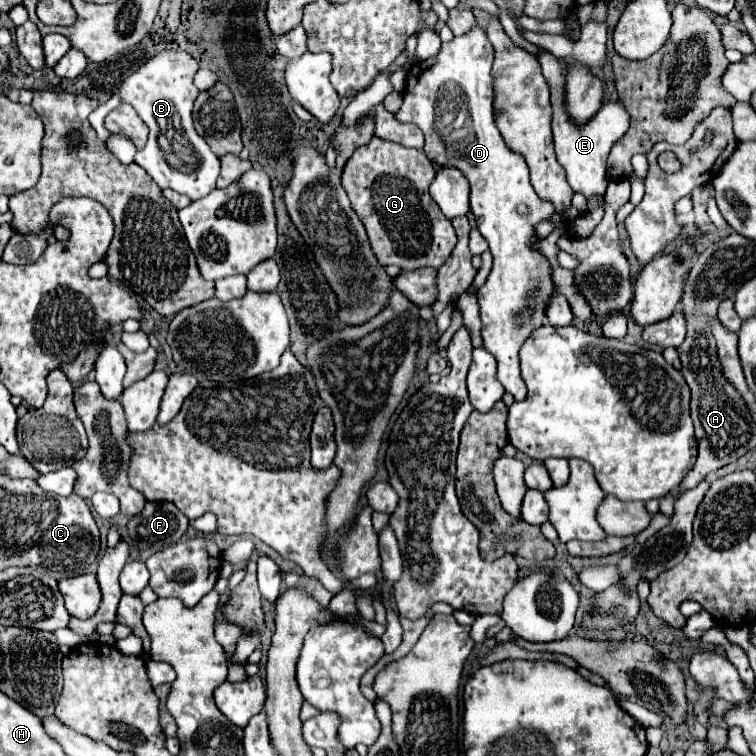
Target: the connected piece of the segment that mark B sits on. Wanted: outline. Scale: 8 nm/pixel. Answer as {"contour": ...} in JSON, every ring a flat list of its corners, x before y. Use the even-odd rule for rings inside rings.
{"contour":[[159,52,137,72,133,72,119,86,119,90,89,116,97,136,107,140,109,130,103,124,105,116,121,102,129,102,137,110,139,118,149,126,147,146,137,152,135,162,145,168,145,172,159,184,159,188,171,188,189,196,191,200,199,200,215,190,219,176,219,158,211,152,205,140,201,140,193,126,193,102,199,94,199,90,193,86,193,76,197,70,199,64,187,52]]}

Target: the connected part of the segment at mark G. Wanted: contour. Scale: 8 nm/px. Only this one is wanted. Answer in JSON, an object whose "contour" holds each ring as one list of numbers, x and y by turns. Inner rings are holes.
{"contour":[[377,136,371,138,369,144,359,146,353,156,347,160,343,168,343,188,349,194,349,200,357,212,357,216,363,220,365,230,369,234,371,248,379,260,379,264,389,266,397,264,403,270,417,270,417,268,439,268,445,264,449,254,453,252,457,244,455,230,451,222,439,212,439,206,433,202,429,194,429,186,435,178,435,170,431,160,425,156,423,150,415,148,403,148,403,144,381,140]]}

